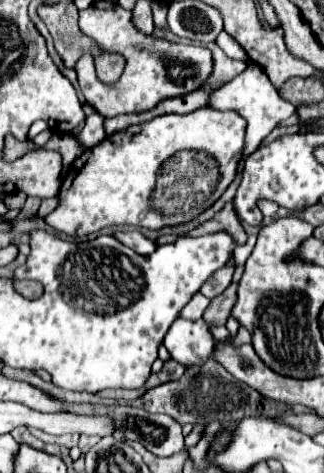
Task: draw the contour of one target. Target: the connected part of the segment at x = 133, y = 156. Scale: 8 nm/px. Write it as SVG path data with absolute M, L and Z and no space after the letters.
M201 107L195 109L193 113L187 115L161 115L155 117L147 123L141 125L133 125L127 131L115 133L111 137L105 137L99 145L83 151L67 169L67 175L61 183L61 191L59 191L59 207L49 213L45 217L47 225L51 225L55 231L63 231L69 235L89 235L95 233L103 227L111 227L111 225L135 225L135 227L149 227L149 229L161 229L165 225L171 223L183 223L185 221L185 213L179 215L169 215L163 217L163 213L159 213L155 209L155 205L151 205L151 195L155 191L157 185L157 173L161 169L161 165L165 161L169 161L175 153L179 151L203 151L209 157L215 159L217 169L219 169L219 181L215 185L215 191L211 193L211 197L221 197L221 193L229 187L229 183L235 179L237 173L237 163L239 157L243 153L243 143L245 143L245 119L241 115L237 115L235 111L219 111L213 107Z

